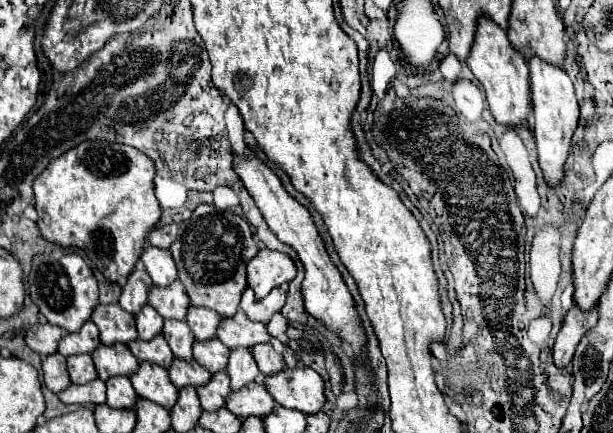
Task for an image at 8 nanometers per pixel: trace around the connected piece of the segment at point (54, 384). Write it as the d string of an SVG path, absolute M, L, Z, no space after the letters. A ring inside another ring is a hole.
M61 353L43 357L43 373L45 373L43 381L53 393L61 393L63 389L67 389L67 385L71 385L67 373L67 357L63 357Z

